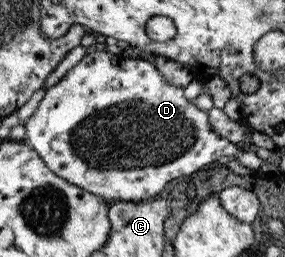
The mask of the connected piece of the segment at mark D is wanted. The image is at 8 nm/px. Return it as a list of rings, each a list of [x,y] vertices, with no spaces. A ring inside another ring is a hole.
[[[105,49],[86,53],[59,83],[45,91],[31,119],[23,123],[27,133],[24,142],[39,154],[52,172],[110,204],[154,199],[161,196],[171,180],[181,175],[199,174],[204,165],[217,162],[225,155],[234,155],[243,165],[255,169],[267,162],[217,137],[209,127],[209,114],[184,96],[184,87],[169,83],[144,59],[111,55]]]

